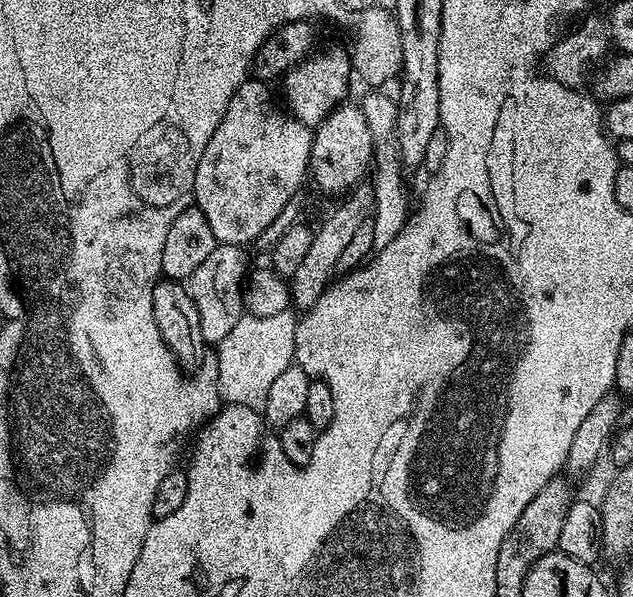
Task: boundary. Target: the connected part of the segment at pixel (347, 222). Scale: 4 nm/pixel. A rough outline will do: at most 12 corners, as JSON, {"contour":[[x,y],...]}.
{"contour":[[360,182],[312,236],[289,280],[307,311],[331,284],[338,258],[374,207]]}

